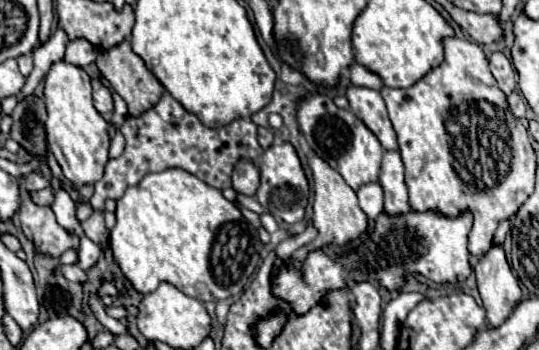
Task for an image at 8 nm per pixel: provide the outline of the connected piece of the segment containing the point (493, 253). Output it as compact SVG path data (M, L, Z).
M491 245L475 267L477 287L487 311L487 325L501 325L521 299L517 277L505 259L503 245Z

